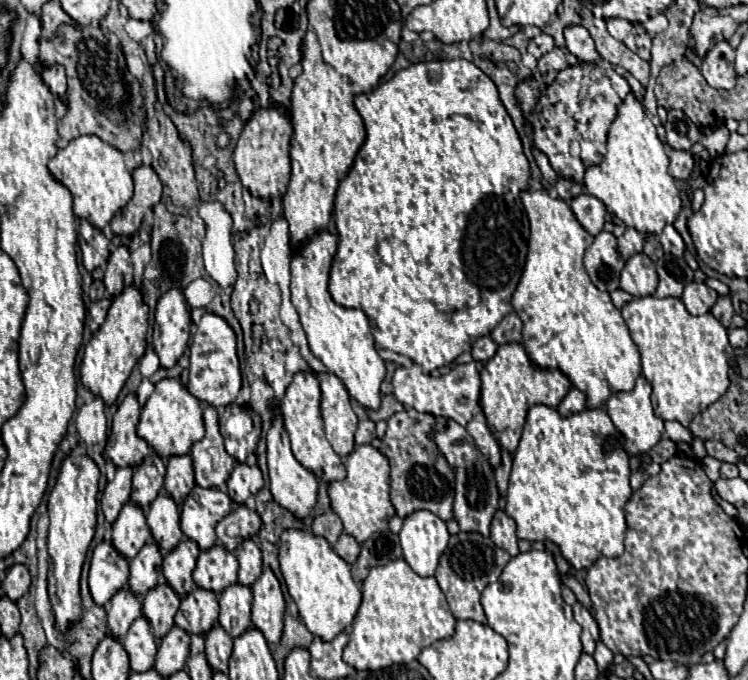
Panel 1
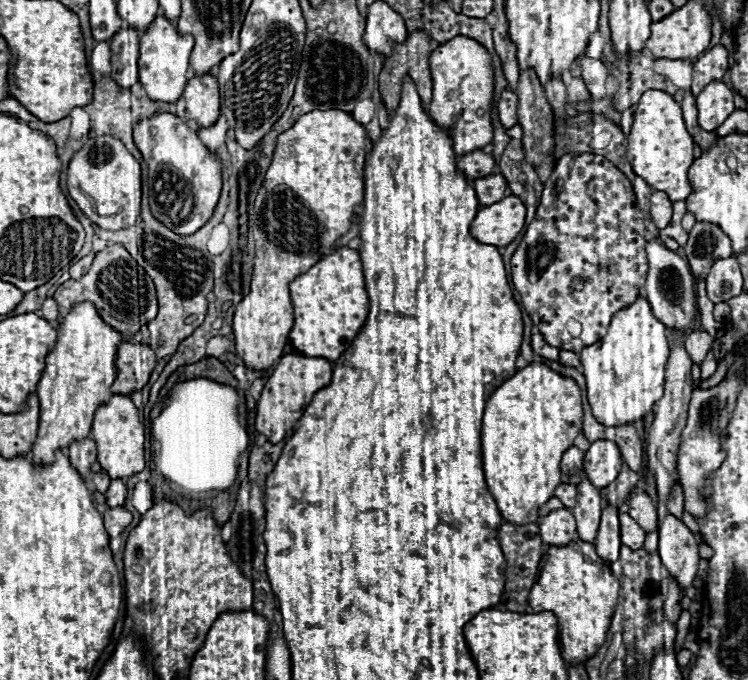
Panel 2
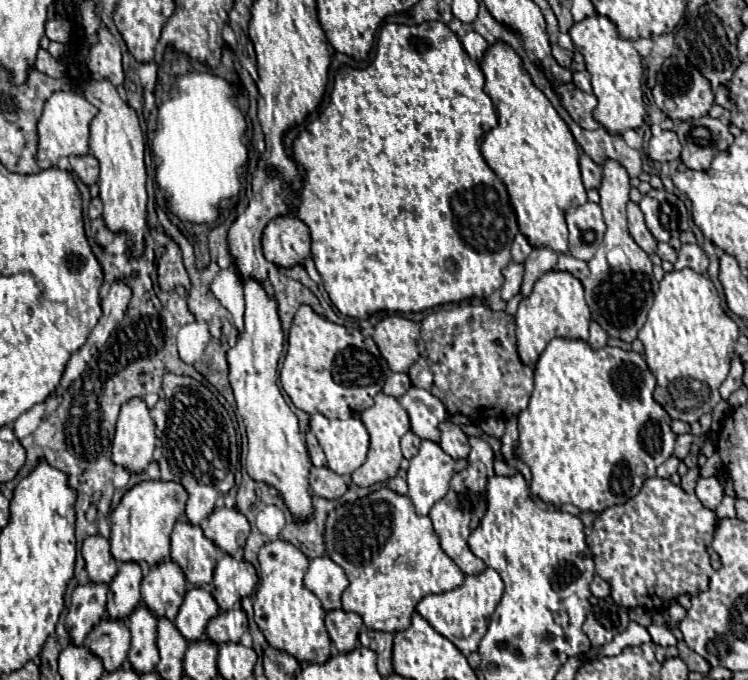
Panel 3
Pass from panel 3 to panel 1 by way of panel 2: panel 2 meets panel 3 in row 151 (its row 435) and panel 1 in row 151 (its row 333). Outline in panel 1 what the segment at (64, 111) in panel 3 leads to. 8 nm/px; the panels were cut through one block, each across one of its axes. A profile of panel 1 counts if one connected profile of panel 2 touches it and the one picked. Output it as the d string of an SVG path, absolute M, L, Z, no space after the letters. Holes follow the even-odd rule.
M98 136L74 138L66 148L48 162L50 174L70 190L74 198L76 218L88 220L92 226L102 230L110 224L114 214L132 200L132 174L124 164L122 152L102 142Z

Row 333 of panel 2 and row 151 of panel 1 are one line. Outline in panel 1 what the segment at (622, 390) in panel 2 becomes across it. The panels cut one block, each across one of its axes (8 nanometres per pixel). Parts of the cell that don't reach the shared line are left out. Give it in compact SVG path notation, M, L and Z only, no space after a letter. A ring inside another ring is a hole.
M628 94L628 98L618 108L618 116L608 132L608 152L602 158L600 166L586 170L584 186L586 190L604 202L606 210L618 216L626 226L642 234L660 236L666 224L674 224L678 218L680 190L676 180L668 174L668 154L660 142L654 124L646 116L642 104Z

